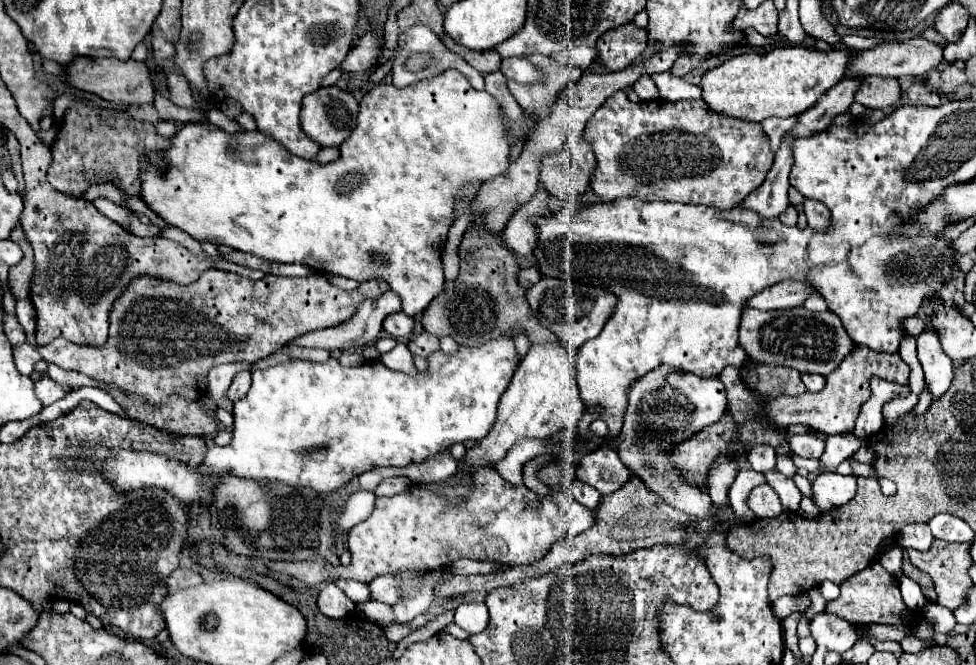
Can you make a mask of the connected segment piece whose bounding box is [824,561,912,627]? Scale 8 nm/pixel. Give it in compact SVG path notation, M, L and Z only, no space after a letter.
M880 563L868 565L864 571L858 571L858 575L852 575L852 579L846 579L846 583L840 585L840 597L830 601L824 609L826 613L838 615L846 619L852 625L872 625L872 623L884 623L884 625L894 625L902 621L910 621L912 615L906 611L904 601L900 597L898 581L894 575L890 575Z

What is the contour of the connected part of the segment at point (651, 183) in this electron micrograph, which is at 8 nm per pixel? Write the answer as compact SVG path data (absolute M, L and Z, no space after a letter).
M616 91L586 123L584 139L592 145L596 155L596 171L592 177L592 191L606 203L622 197L638 197L642 201L676 201L690 205L708 205L716 209L736 207L748 193L758 189L766 179L774 155L770 151L766 133L760 123L746 123L744 119L726 119L706 111L698 101L628 101L624 91Z

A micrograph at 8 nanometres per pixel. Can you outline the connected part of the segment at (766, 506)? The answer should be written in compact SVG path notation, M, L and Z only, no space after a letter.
M768 483L754 487L754 495L748 497L748 505L756 517L778 517L782 513L782 503Z

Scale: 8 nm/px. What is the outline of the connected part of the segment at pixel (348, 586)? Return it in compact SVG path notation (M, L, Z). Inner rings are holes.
M344 579L334 581L334 583L346 593L346 597L348 597L354 605L360 605L360 603L370 601L370 589L368 589L368 585L358 583L358 581L344 581Z

